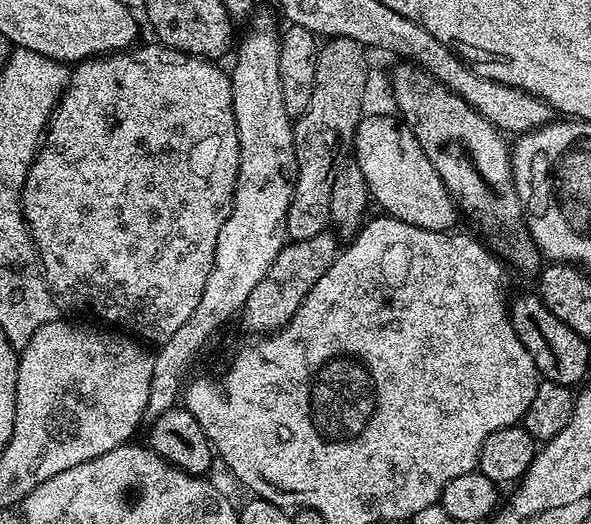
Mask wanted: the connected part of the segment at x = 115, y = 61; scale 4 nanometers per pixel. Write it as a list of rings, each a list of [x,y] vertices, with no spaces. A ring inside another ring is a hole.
[[[159,42],[151,43],[141,43],[107,56],[82,60],[71,69],[70,83],[64,89],[56,111],[52,113],[52,119],[48,121],[36,159],[28,171],[20,195],[20,205],[24,211],[24,221],[28,224],[28,233],[32,235],[32,243],[40,257],[43,278],[52,295],[63,307],[65,304],[76,312],[89,312],[90,315],[105,320],[108,323],[105,325],[115,326],[141,341],[163,342],[181,328],[182,322],[186,322],[190,314],[194,314],[198,298],[202,298],[202,290],[206,290],[206,278],[210,278],[214,250],[218,246],[218,230],[222,230],[222,222],[226,222],[232,209],[240,161],[240,139],[234,118],[229,73],[225,69],[223,72],[216,65],[219,63],[211,59],[190,56],[175,48],[165,48]]]

